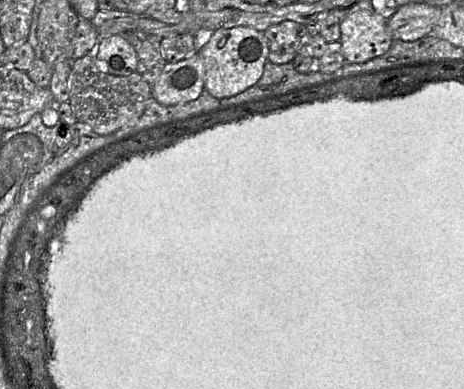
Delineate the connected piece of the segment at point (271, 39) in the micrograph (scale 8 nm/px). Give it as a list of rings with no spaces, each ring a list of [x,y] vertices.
[[[283,21],[265,31],[269,45],[268,61],[274,64],[292,62],[304,44],[304,26],[294,21]]]

